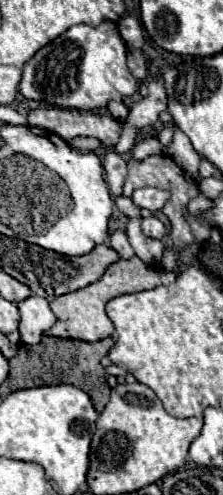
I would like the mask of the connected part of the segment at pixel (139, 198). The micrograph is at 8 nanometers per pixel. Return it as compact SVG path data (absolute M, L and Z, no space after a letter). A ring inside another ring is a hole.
M142 187L142 189L136 189L134 195L132 195L132 201L138 207L148 209L152 213L162 209L168 199L170 199L170 193L164 191L164 189L158 189L158 187Z

